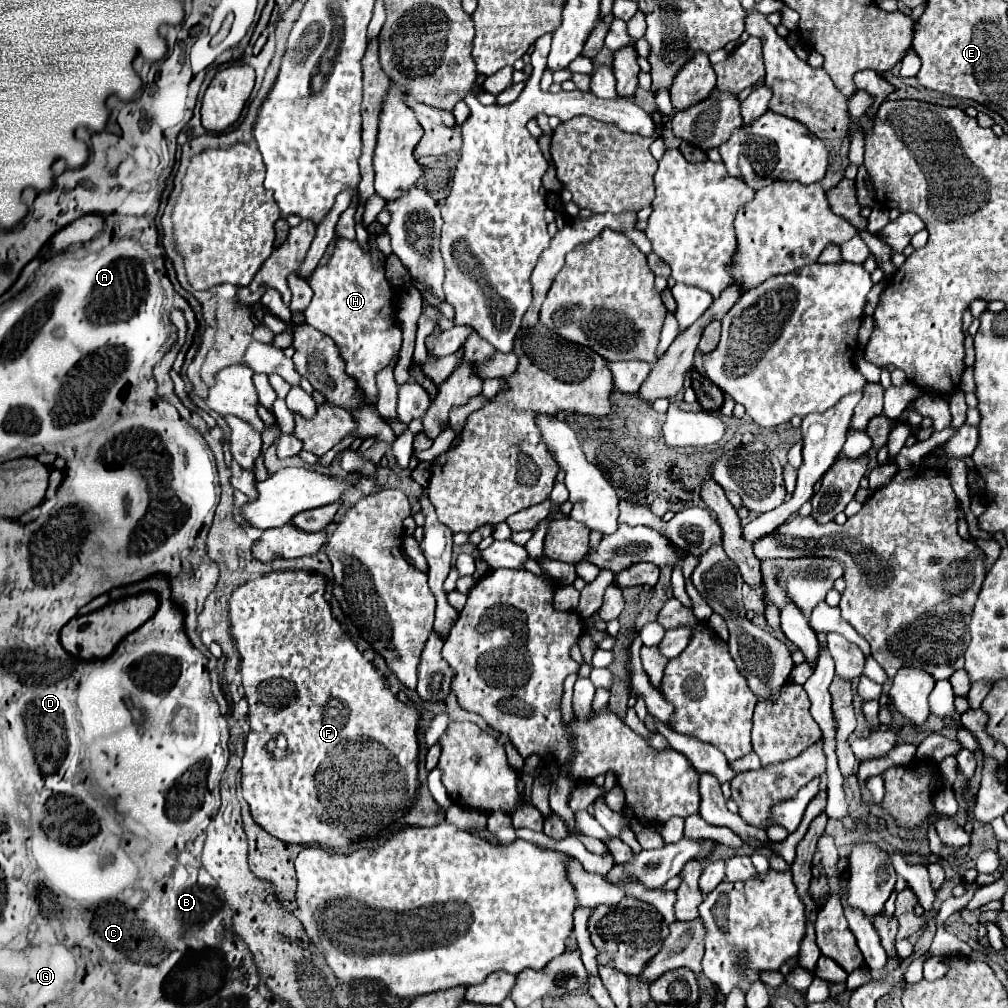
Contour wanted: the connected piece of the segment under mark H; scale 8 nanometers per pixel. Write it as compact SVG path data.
M338 239L336 247L328 259L326 265L318 267L310 277L310 287L314 291L314 297L310 305L306 307L306 323L322 331L324 335L332 337L334 343L340 349L342 359L346 361L346 373L356 379L356 385L360 393L364 395L364 401L358 409L352 411L352 417L356 421L354 433L346 435L338 447L328 451L324 457L320 457L320 465L330 467L332 459L342 451L348 449L356 439L370 439L392 443L396 439L394 429L380 417L376 409L378 401L378 387L376 387L376 373L386 369L394 359L400 355L402 347L402 331L396 317L396 301L400 289L394 287L384 273L384 265L374 267L370 251L364 251L358 241L350 239Z

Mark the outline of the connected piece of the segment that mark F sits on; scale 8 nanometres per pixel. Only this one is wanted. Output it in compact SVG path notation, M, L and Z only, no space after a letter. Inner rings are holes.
M280 571L270 573L260 579L254 579L246 585L240 585L234 595L230 597L230 621L232 621L232 637L236 643L238 653L242 655L242 667L240 667L240 685L244 689L244 697L248 701L248 723L250 733L246 737L246 749L244 749L244 761L242 761L242 793L246 803L250 805L250 813L254 821L274 835L276 839L284 843L300 843L310 845L318 843L324 849L330 851L342 851L342 841L356 839L360 835L376 835L384 827L384 811L402 811L406 813L412 805L412 799L418 791L418 741L416 741L416 727L420 721L420 715L416 709L406 707L400 703L392 691L386 687L382 675L374 669L370 661L362 657L362 653L356 649L356 645L350 639L340 639L344 629L334 619L330 605L324 597L326 589L326 577L306 573L306 571ZM278 735L284 735L288 739L288 751L282 759L274 759L274 755L268 751L268 741L276 739Z

